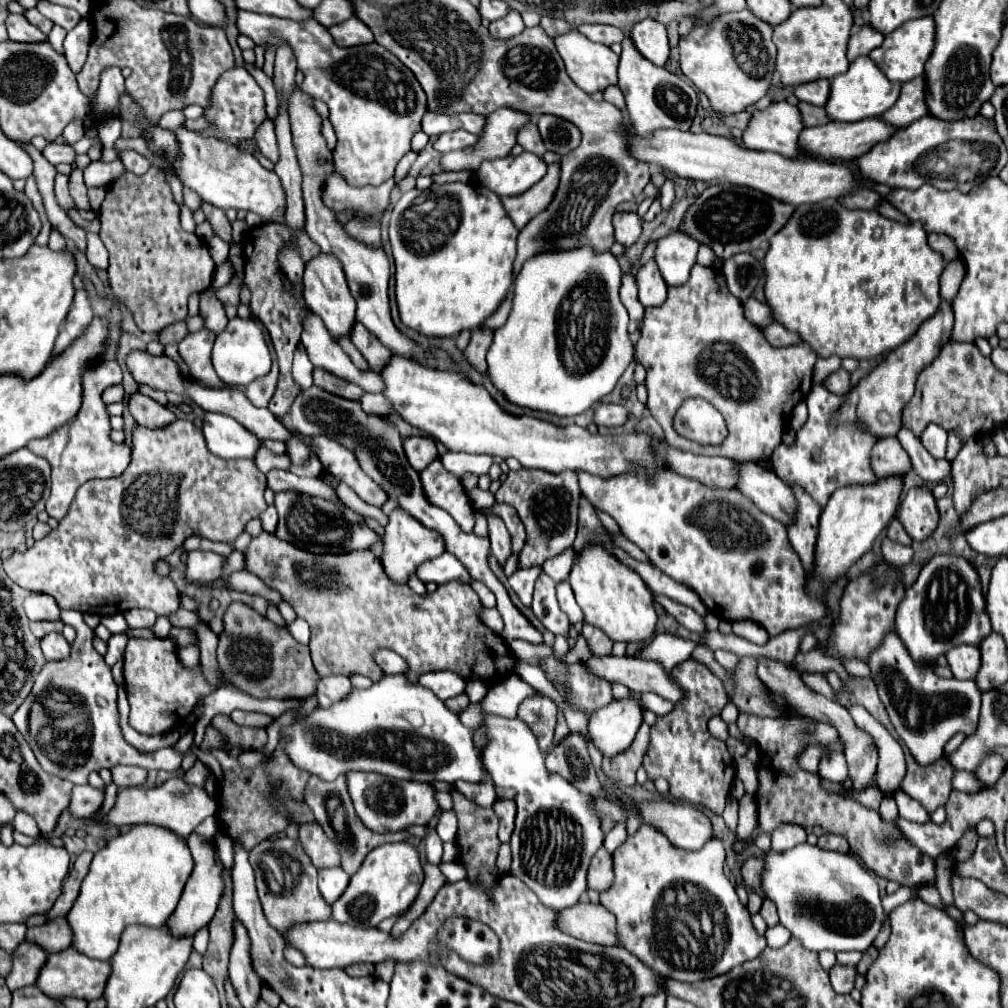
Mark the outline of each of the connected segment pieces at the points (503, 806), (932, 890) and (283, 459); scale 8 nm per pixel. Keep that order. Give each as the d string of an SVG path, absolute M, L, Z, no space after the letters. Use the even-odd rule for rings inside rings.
M507 798L495 800L493 810L495 810L495 814L501 820L499 838L501 838L501 842L509 842L511 832L513 832L513 820L515 820L515 802L513 800L507 800Z
M923 884L923 886L919 886L917 890L915 890L915 894L919 896L919 898L923 898L927 904L933 904L933 906L937 906L937 908L943 908L941 904L941 896L939 896L939 892L937 892L937 888L933 886L933 884Z
M261 446L261 450L259 450L257 456L255 456L255 464L257 464L257 468L259 468L263 474L267 474L267 472L273 470L273 468L287 468L287 470L289 470L291 458L289 458L287 454L281 454L281 456L271 454L265 446Z

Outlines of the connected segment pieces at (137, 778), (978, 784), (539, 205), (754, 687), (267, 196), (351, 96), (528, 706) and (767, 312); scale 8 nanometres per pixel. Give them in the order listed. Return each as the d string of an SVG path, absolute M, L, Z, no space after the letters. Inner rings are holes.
M115 766L111 768L113 772L113 782L123 788L123 786L141 786L147 780L147 770L145 768L135 768L135 766Z
M957 772L953 778L953 788L957 790L967 790L967 792L977 792L977 790L985 790L985 784L977 778L975 772Z
M559 162L549 164L545 178L539 180L533 188L529 188L529 192L501 198L501 202L513 224L521 230L527 226L527 220L531 220L531 216L537 216L539 212L543 212L543 208L547 208L547 204L551 204L555 188L559 188Z
M697 648L693 652L693 658L699 660L701 664L707 664L707 668L711 668L711 672L715 672L715 676L719 676L719 680L723 684L727 684L727 682L733 684L731 702L739 708L739 712L755 714L761 718L763 716L775 718L777 710L771 708L771 704L765 696L763 682L755 674L755 664L757 664L755 658L741 658L737 668L733 670L733 674L725 672L725 668L717 664L717 660L713 658L713 652L707 648Z
M171 110L159 120L159 128L167 128L175 132L179 142L179 152L171 160L175 174L183 182L195 190L201 200L215 204L223 210L237 208L257 212L263 222L283 222L285 212L285 192L281 188L275 172L263 168L253 154L239 152L239 148L231 148L231 144L223 144L221 140L211 140L211 136L199 136L199 132L189 130L185 126L185 116L181 110Z
M239 10L237 28L241 34L249 36L257 46L263 46L263 48L269 48L269 46L279 48L279 44L291 46L297 60L297 68L305 74L301 90L317 100L323 100L329 106L329 120L337 134L333 162L335 162L335 168L345 176L345 180L351 186L357 186L357 188L367 184L377 186L393 176L397 162L411 150L409 146L411 136L417 130L421 130L421 118L423 118L423 112L427 112L427 98L423 88L419 86L415 74L393 52L387 52L381 44L375 44L375 42L363 44L363 46L339 48L333 36L329 34L329 30L315 20L293 22L293 20L281 20L275 16L263 16L263 14Z
M537 694L537 696L525 698L519 704L517 716L537 736L541 752L547 752L553 744L553 734L555 734L555 724L557 724L557 704L549 696ZM549 718L553 718L553 730L549 730L549 724L551 724Z
M751 298L751 300L747 300L743 306L745 306L745 316L747 316L749 322L753 322L753 324L757 324L757 326L775 322L775 320L771 320L771 308L767 308L765 302L759 302L759 300Z

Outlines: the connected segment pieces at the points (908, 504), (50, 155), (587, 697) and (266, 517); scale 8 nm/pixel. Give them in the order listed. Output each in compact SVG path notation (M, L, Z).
M927 486L911 488L899 506L897 518L913 540L927 540L939 524L939 508Z
M51 142L45 150L43 150L45 158L51 162L51 164L59 164L59 162L65 162L65 164L75 164L75 150L71 146L65 146L65 144L57 144L57 142Z
M545 658L541 668L545 670L545 674L551 682L567 680L571 684L569 702L581 706L587 714L591 714L593 710L597 710L613 700L611 684L607 684L607 680L599 680L599 676L591 676L591 672L587 672L587 666L583 662L563 668L553 658Z
M269 506L259 518L261 518L261 522L263 522L263 530L275 532L275 526L277 526L277 512L275 512L273 506Z

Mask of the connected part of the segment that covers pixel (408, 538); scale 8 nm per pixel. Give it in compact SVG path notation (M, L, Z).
M397 506L389 514L389 522L387 522L385 530L387 530L385 538L383 538L385 540L385 552L381 556L381 562L383 562L389 578L395 580L395 582L407 582L407 576L413 574L419 564L423 564L425 560L431 560L431 558L436 558L439 554L445 552L443 538L437 532L431 532L429 528L419 524L419 520L415 520L409 512L403 512L401 506Z

